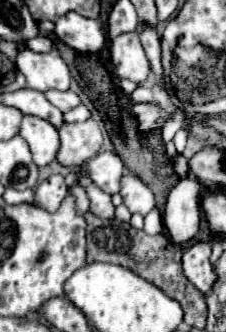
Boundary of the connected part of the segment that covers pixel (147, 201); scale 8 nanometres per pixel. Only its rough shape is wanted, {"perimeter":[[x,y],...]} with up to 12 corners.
{"perimeter":[[133,172],[121,176],[123,204],[145,216],[155,198]]}

